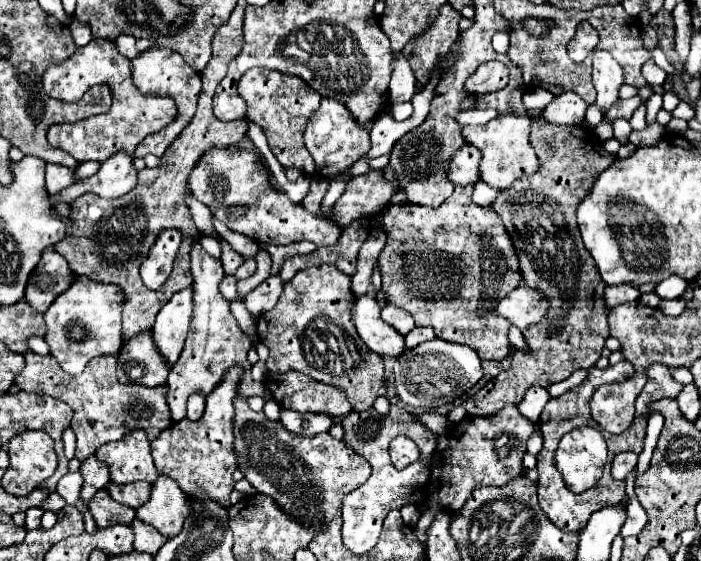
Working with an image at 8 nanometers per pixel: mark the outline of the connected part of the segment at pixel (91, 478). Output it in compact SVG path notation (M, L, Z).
M89 456L85 462L81 462L79 474L83 478L83 486L81 486L81 500L87 504L93 494L101 488L105 488L109 484L109 470L107 464Z

